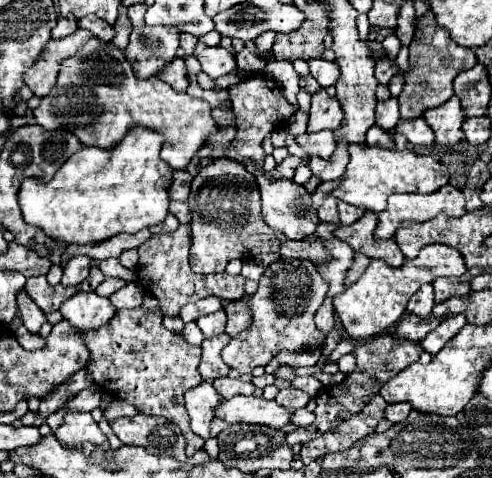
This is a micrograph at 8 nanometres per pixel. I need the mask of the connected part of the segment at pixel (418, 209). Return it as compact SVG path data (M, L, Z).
M443 185L443 189L439 189L431 195L391 195L387 209L383 213L379 213L375 239L391 239L399 227L429 221L439 213L447 213L449 217L461 217L465 213L465 197L457 187Z

